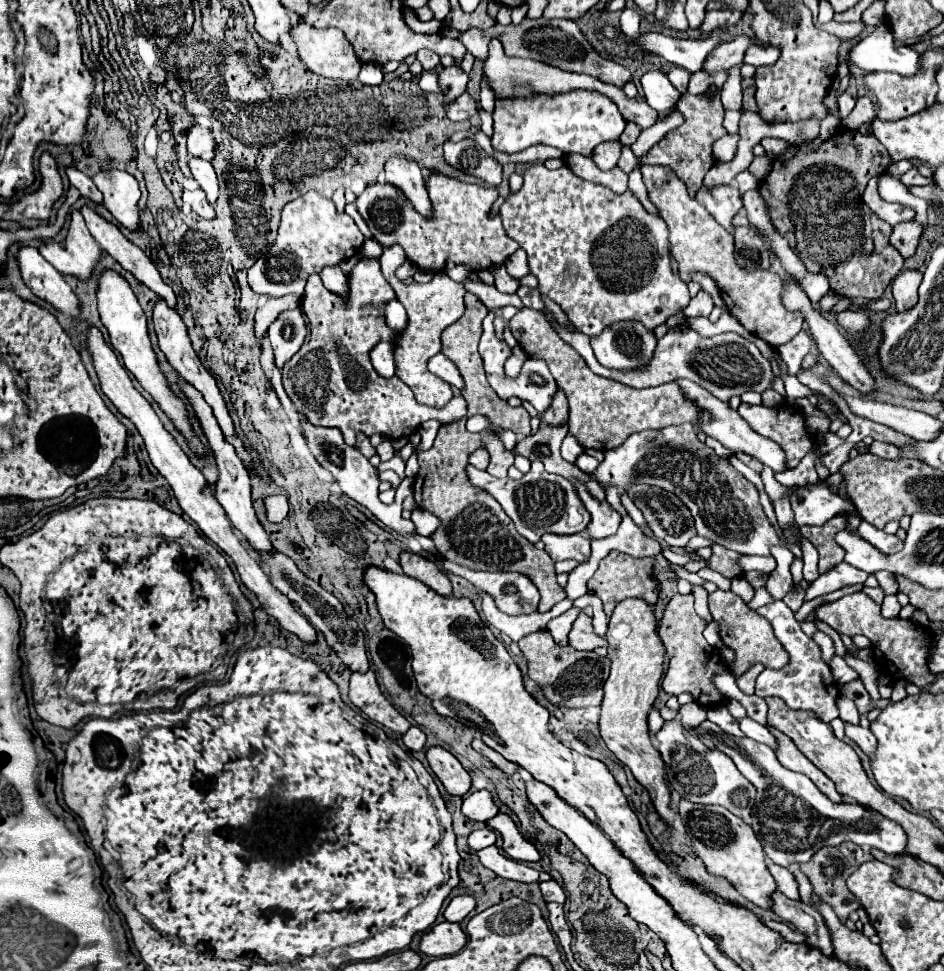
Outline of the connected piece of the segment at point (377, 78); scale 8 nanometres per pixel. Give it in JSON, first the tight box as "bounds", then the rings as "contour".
{"bounds":[358,64,384,86],"contour":[[[364,64],[358,80],[362,84],[368,84],[368,86],[378,86],[384,80],[384,74],[382,74],[380,66],[376,66],[376,64]]]}

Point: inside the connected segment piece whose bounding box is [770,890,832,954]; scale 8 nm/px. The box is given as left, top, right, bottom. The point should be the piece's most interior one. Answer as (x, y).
(804, 916)

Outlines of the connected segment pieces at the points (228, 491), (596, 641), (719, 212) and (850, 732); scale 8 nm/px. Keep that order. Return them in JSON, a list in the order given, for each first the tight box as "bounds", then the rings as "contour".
[{"bounds":[180,380,276,554],"contour":[[[180,380],[180,386],[184,388],[186,392],[186,398],[188,402],[194,406],[200,422],[202,422],[202,428],[206,432],[206,438],[210,442],[210,450],[218,462],[218,470],[220,470],[220,478],[218,478],[218,484],[216,484],[216,500],[224,506],[230,522],[242,532],[244,540],[250,544],[250,548],[258,554],[274,554],[276,548],[272,546],[270,542],[270,536],[266,534],[266,530],[262,528],[260,520],[256,518],[256,512],[254,512],[254,506],[252,506],[252,500],[250,500],[250,476],[246,472],[246,468],[240,464],[240,458],[236,456],[234,448],[230,444],[224,444],[224,438],[220,436],[220,428],[216,428],[216,420],[212,420],[212,408],[208,408],[208,404],[204,404],[204,400],[200,400],[200,396],[196,396],[196,390],[194,388],[188,388],[188,384],[184,384],[184,380]]]},{"bounds":[570,614,606,650],"contour":[[[580,614],[576,624],[572,626],[572,636],[570,636],[570,646],[576,650],[594,650],[598,646],[606,646],[606,638],[598,636],[592,626],[592,618],[586,614]]]},{"bounds":[698,186,742,230],"contour":[[[718,186],[718,188],[700,188],[698,192],[698,202],[706,206],[706,210],[716,218],[720,226],[726,230],[732,230],[732,218],[740,212],[742,208],[742,196],[738,188],[732,186]]]},{"bounds":[846,724,878,756],"contour":[[[846,724],[846,736],[848,736],[850,740],[854,740],[854,742],[862,748],[862,752],[864,752],[864,754],[874,756],[878,740],[876,740],[876,736],[874,736],[870,730],[866,730],[866,728],[862,728],[862,726]]]}]

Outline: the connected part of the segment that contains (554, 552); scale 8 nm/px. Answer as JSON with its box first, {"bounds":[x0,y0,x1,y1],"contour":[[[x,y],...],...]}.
{"bounds":[542,532,590,562],"contour":[[[546,532],[542,536],[542,542],[546,544],[546,552],[555,562],[574,558],[578,562],[586,562],[590,556],[590,540],[580,534],[570,536],[558,536],[552,532]]]}

